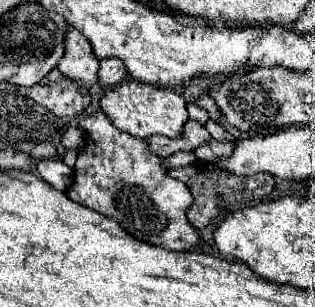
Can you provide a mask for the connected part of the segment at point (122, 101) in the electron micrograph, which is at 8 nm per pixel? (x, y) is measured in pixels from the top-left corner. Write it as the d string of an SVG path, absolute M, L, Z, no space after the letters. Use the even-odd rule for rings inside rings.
M127 80L109 92L99 100L101 110L107 114L109 120L115 122L115 126L131 136L147 138L153 134L163 134L167 138L175 138L183 132L183 124L187 122L187 110L185 110L185 98L181 94L175 94L167 88L155 88L143 82Z

